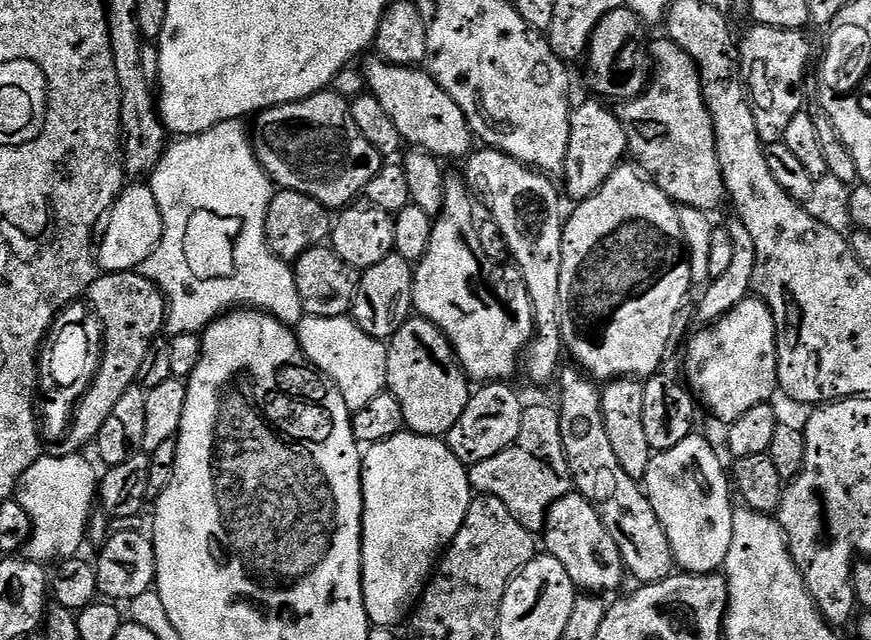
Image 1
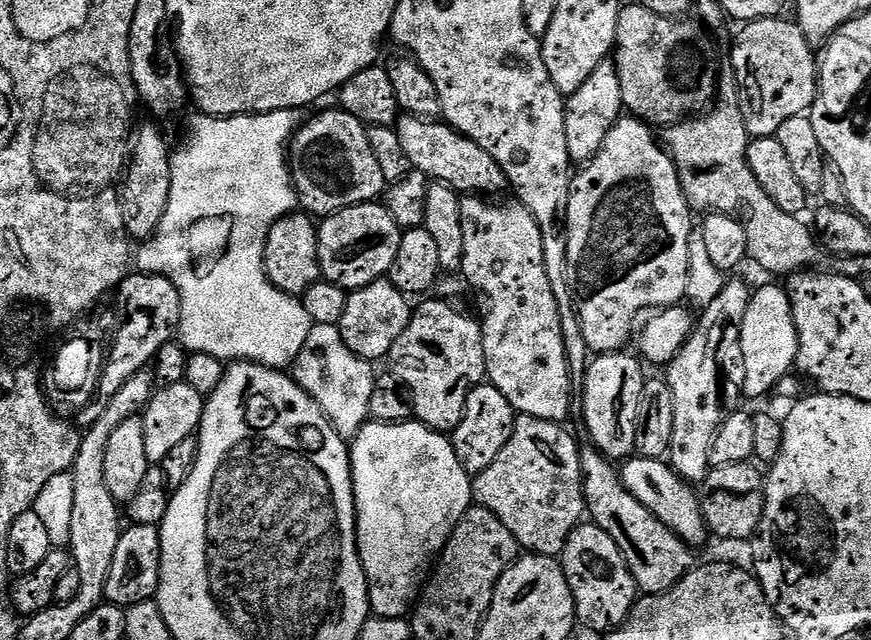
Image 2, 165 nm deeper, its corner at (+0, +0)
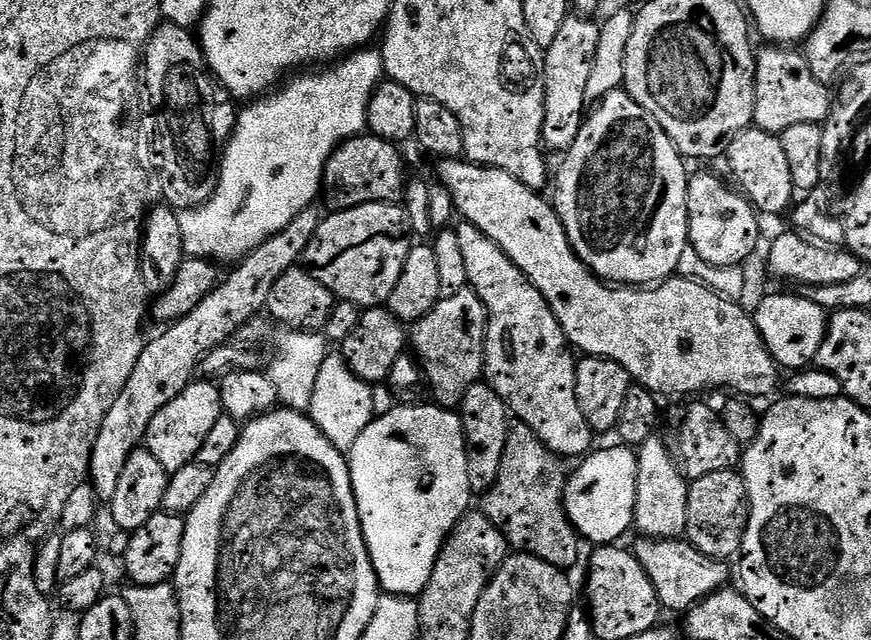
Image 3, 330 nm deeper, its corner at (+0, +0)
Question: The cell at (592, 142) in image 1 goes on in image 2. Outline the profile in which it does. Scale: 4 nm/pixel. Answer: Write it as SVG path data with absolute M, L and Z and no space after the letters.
M611 59L603 60L598 66L598 70L594 70L594 74L590 74L590 78L586 78L586 82L582 82L582 86L578 86L578 90L574 90L574 94L567 97L564 106L566 150L570 154L573 165L583 166L596 157L598 150L602 150L602 142L606 142L606 134L610 134L610 130L613 126L622 119L622 113L624 111L625 107L622 102L622 86L618 82L616 65Z

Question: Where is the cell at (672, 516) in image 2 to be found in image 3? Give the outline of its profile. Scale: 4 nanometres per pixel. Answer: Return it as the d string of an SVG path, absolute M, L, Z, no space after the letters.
M631 447L600 448L579 461L576 473L567 477L564 486L564 509L568 520L592 546L612 546L633 527L638 494L637 453Z

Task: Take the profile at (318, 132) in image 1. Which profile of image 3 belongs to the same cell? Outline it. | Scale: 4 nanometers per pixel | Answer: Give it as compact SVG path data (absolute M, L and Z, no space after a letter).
M361 134L345 140L333 150L324 167L322 200L324 196L332 210L399 201L406 181L400 151L397 145L371 134Z

